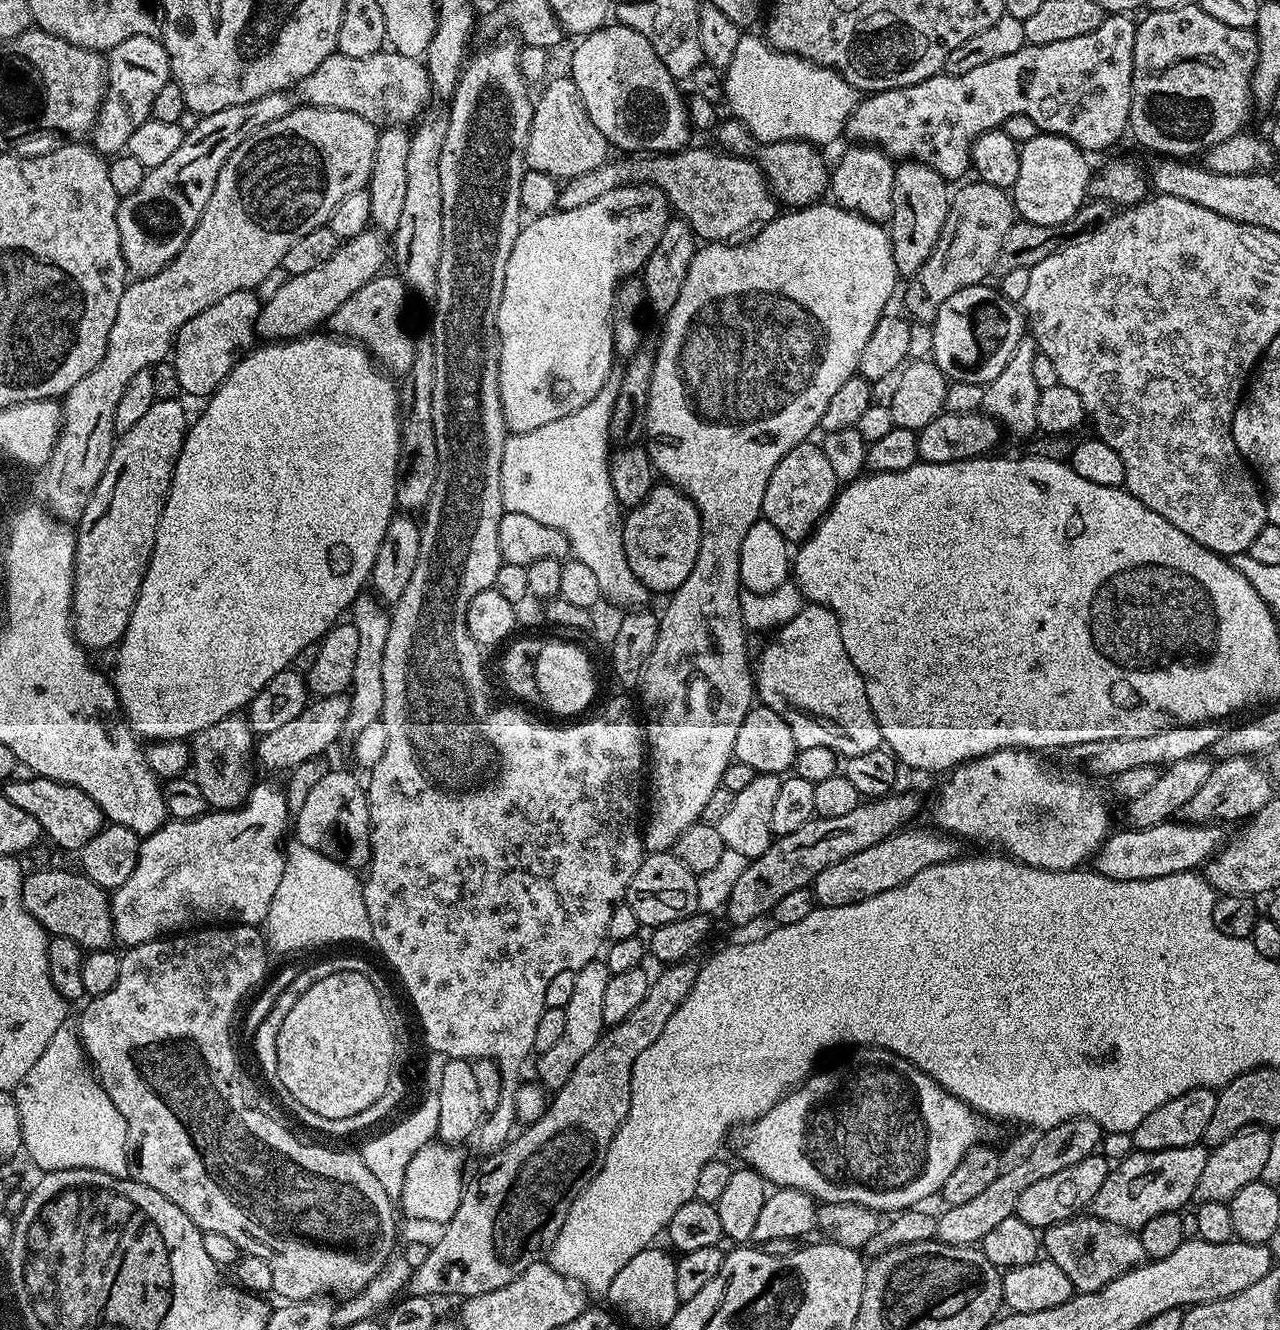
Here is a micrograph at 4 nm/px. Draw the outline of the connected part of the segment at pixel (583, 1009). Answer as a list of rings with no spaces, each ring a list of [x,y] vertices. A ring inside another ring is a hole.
[[[597,958],[582,966],[574,978],[574,994],[570,1002],[564,1007],[566,1014],[566,1030],[562,1030],[562,1038],[558,1043],[550,1046],[550,1050],[539,1053],[540,1061],[536,1064],[539,1083],[545,1089],[555,1090],[563,1086],[566,1078],[574,1074],[574,1066],[586,1058],[586,1053],[598,1042],[598,1038],[606,1030],[602,1010],[606,1007],[606,982],[610,973],[603,959]]]

